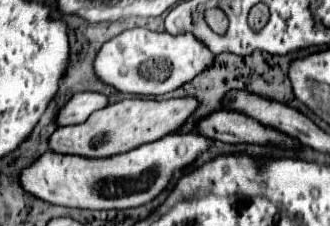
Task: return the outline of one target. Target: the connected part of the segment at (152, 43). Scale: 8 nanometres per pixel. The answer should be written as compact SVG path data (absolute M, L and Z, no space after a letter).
M129 29L111 41L107 41L95 57L95 73L97 77L123 93L133 95L165 95L169 91L179 89L187 81L193 81L203 69L215 61L215 53L211 53L197 37L191 33L157 33L149 29Z

